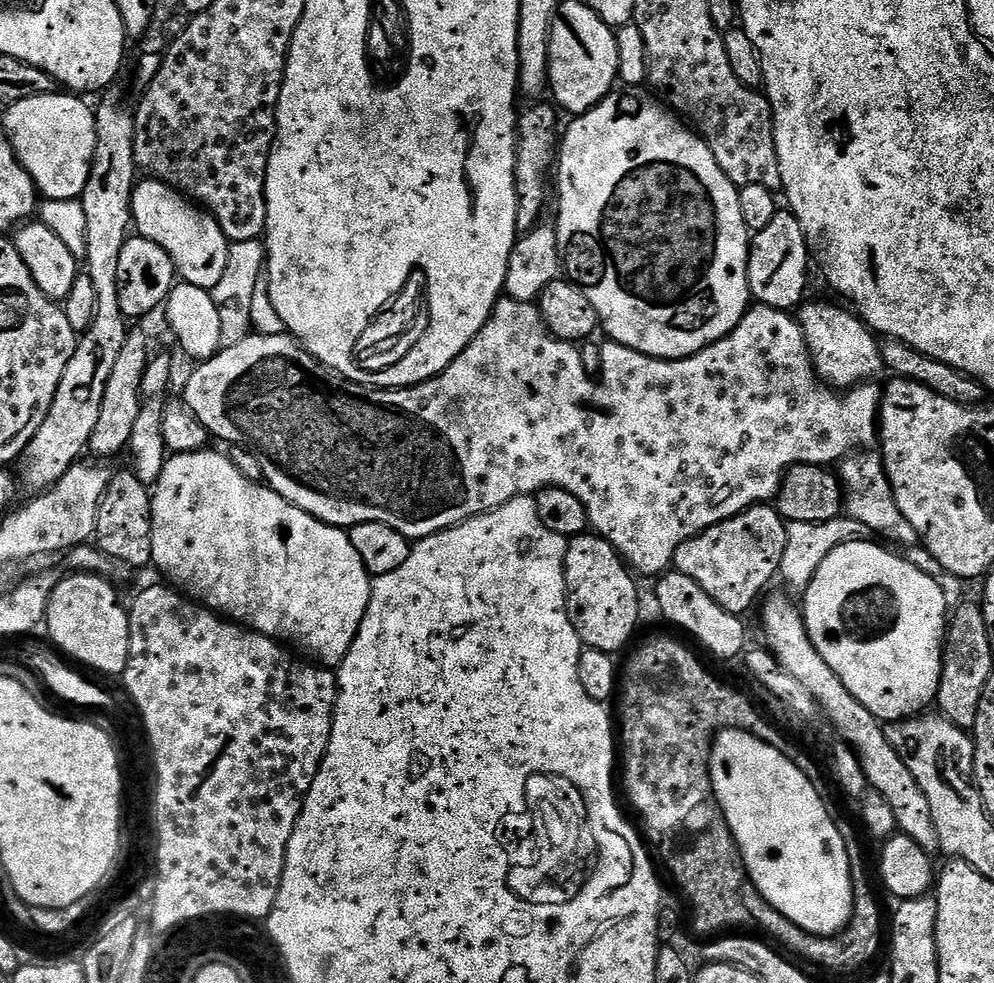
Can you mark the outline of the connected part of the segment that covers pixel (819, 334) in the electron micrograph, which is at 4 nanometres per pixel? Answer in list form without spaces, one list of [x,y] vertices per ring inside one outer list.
[[[808,303],[799,305],[798,319],[808,343],[812,365],[816,367],[816,374],[821,381],[836,390],[847,390],[858,384],[875,381],[876,375],[885,371],[885,366],[880,353],[881,341],[872,329],[847,307]]]

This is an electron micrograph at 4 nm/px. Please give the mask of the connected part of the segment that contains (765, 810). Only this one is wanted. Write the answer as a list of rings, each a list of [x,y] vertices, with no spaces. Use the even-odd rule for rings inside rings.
[[[727,728],[724,732],[718,732],[715,740],[712,741],[712,785],[716,801],[720,803],[722,814],[728,823],[727,829],[731,839],[735,840],[736,845],[740,847],[740,856],[744,859],[747,879],[762,894],[762,898],[766,898],[766,902],[770,902],[770,906],[776,912],[783,914],[786,920],[802,926],[802,930],[806,930],[810,934],[835,936],[837,932],[843,932],[852,920],[852,907],[856,901],[856,891],[852,888],[852,863],[848,857],[846,842],[836,825],[836,820],[828,813],[828,808],[824,805],[825,797],[812,785],[810,778],[806,778],[806,774],[802,774],[802,770],[798,770],[798,766],[794,766],[794,762],[790,762],[790,758],[786,758],[786,754],[782,754],[765,740],[759,740],[756,736],[742,731],[741,728]]]

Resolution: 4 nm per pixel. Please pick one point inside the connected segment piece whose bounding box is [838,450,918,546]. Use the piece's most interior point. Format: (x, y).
(869, 497)

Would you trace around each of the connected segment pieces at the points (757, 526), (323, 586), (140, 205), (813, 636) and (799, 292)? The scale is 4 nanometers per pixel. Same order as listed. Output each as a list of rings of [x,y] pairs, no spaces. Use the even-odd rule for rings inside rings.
[[[771,503],[754,504],[751,508],[740,512],[734,518],[726,518],[714,526],[710,526],[704,532],[699,532],[694,538],[682,542],[674,554],[672,563],[675,571],[686,574],[686,578],[694,578],[722,610],[730,610],[730,614],[743,617],[744,612],[748,612],[756,604],[756,599],[760,595],[765,595],[764,587],[777,579],[780,563],[783,555],[786,554],[787,523],[782,519],[780,513],[776,511]]]
[[[177,452],[169,455],[164,463],[162,474],[156,479],[152,494],[152,564],[160,567],[169,576],[171,583],[177,589],[183,590],[191,599],[212,609],[217,614],[223,614],[227,619],[254,632],[270,637],[277,642],[283,642],[293,649],[305,648],[312,652],[311,659],[317,665],[329,670],[339,669],[340,663],[346,658],[358,630],[362,626],[362,618],[368,609],[372,593],[373,577],[366,570],[362,558],[358,558],[358,550],[354,550],[354,542],[350,542],[347,531],[336,528],[333,524],[323,524],[309,512],[296,508],[288,500],[273,492],[263,483],[246,478],[234,466],[228,454],[224,452]]]
[[[155,178],[141,179],[138,190],[132,193],[132,219],[135,231],[139,235],[146,237],[150,242],[158,242],[158,246],[162,246],[162,250],[170,254],[177,277],[183,283],[211,290],[218,286],[218,282],[222,282],[228,265],[230,247],[228,236],[222,230],[222,226],[218,226],[216,219],[208,211],[193,203],[185,193],[178,192],[169,184],[163,184],[161,180]]]
[[[871,540],[847,541],[822,562],[809,588],[802,594],[808,641],[822,654],[826,666],[838,674],[842,686],[881,722],[919,716],[927,709],[924,708],[927,704],[935,701],[944,661],[946,625],[950,619],[950,603],[940,589],[941,581],[928,577],[891,550]]]
[[[778,210],[766,230],[751,237],[748,250],[748,290],[756,304],[792,310],[805,299],[810,253],[798,218],[790,210]]]

